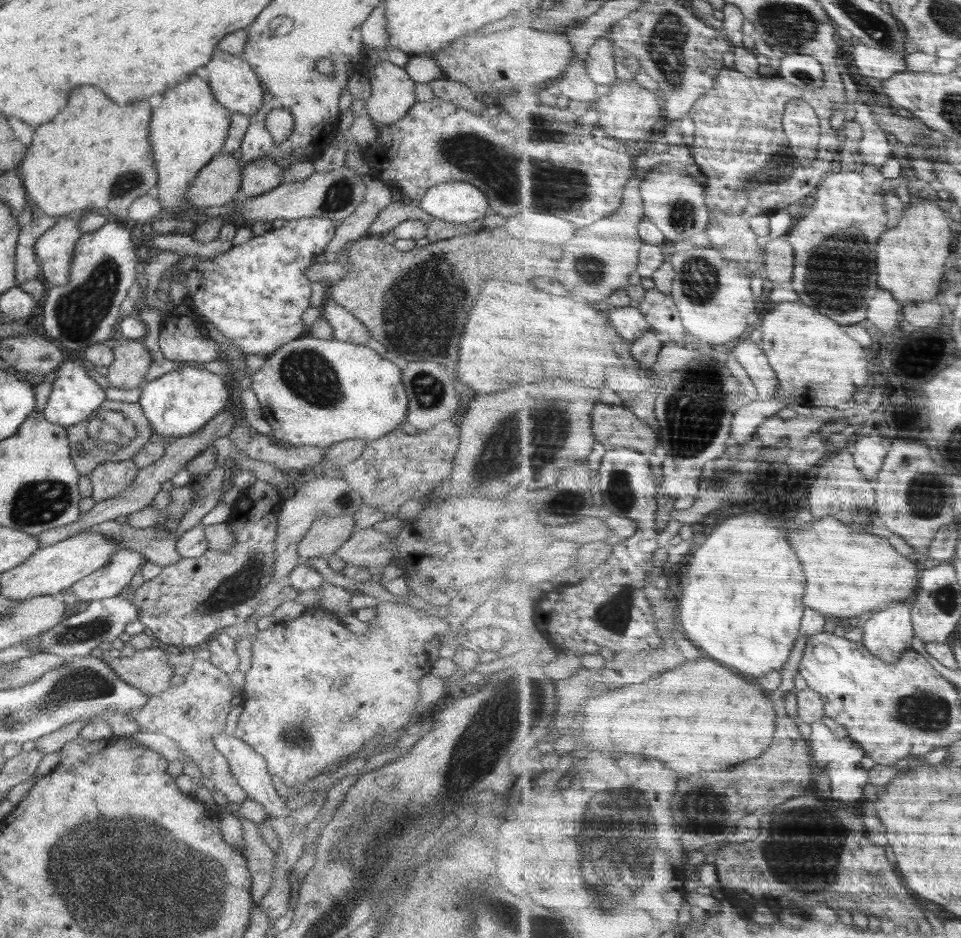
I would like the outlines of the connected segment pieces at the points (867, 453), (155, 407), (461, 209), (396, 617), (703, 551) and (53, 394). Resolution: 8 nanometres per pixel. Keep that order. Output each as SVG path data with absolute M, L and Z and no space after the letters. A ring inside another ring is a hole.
M866 436L853 446L857 465L869 479L876 479L888 457L882 436Z
M182 364L182 367L143 385L138 403L150 421L152 432L178 438L191 435L214 418L226 406L228 395L227 383L220 375L206 368L190 368L188 364Z
M469 182L438 183L426 189L424 197L416 204L433 218L454 224L492 220L486 196Z
M381 600L376 606L376 616L369 623L370 633L366 635L356 634L350 631L343 622L337 619L337 616L328 613L325 609L318 606L308 609L290 621L284 621L276 624L271 629L258 632L256 638L252 642L252 659L250 670L246 672L244 677L246 684L240 695L242 700L243 712L240 716L238 727L233 735L249 744L249 746L264 758L268 772L276 774L286 786L290 788L294 795L294 788L301 784L306 784L308 780L320 775L322 770L327 766L338 763L341 759L348 760L352 755L356 755L361 750L364 742L376 734L382 734L389 737L392 732L405 729L413 722L412 715L418 701L419 691L418 682L424 675L430 673L431 661L428 653L423 650L426 642L430 642L433 638L440 638L448 633L448 622L443 615L436 616L429 613L426 609L418 609L410 606L410 604L402 603L394 604L388 600Z
M744 514L744 516L734 516L730 520L724 521L724 524L720 528L713 528L711 533L708 533L706 544L702 544L693 550L693 559L688 559L688 567L690 574L688 574L688 580L683 583L684 593L680 598L680 608L684 608L684 612L679 608L680 622L688 634L690 640L694 640L704 652L708 652L714 660L722 662L722 664L732 664L734 668L738 668L738 672L746 674L746 676L754 676L752 680L766 676L768 672L774 672L774 670L781 671L785 668L786 663L790 661L793 656L794 647L798 642L801 634L801 628L803 624L803 618L805 617L806 604L804 604L804 594L806 594L806 574L804 574L804 568L802 568L802 562L796 554L796 550L790 546L788 538L786 538L786 532L780 530L778 526L772 526L774 518L768 516L768 514Z
M65 360L57 368L56 378L51 384L48 402L42 412L48 422L68 428L80 424L100 410L100 404L106 400L105 390L94 381L79 361Z

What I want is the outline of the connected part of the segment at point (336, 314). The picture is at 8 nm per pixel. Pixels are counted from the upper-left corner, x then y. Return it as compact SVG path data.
M332 298L328 299L324 305L322 315L332 327L332 338L342 342L365 345L370 341L370 333L350 311L340 306Z

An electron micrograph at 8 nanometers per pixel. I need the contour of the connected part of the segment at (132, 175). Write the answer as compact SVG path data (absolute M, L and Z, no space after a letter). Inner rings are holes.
M80 86L70 94L70 100L58 116L42 124L34 140L24 156L22 166L18 166L18 176L26 188L29 203L48 217L64 218L68 214L81 211L96 211L98 208L108 210L111 219L124 222L129 214L129 207L138 197L153 193L158 184L156 162L150 154L148 144L148 122L150 122L150 106L148 102L124 104L118 106L110 102L100 90L90 86Z

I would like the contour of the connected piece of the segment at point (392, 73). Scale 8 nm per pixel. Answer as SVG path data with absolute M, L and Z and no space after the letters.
M387 57L368 70L371 92L365 102L364 113L370 115L376 126L398 122L417 101L416 83L404 68L393 64Z

